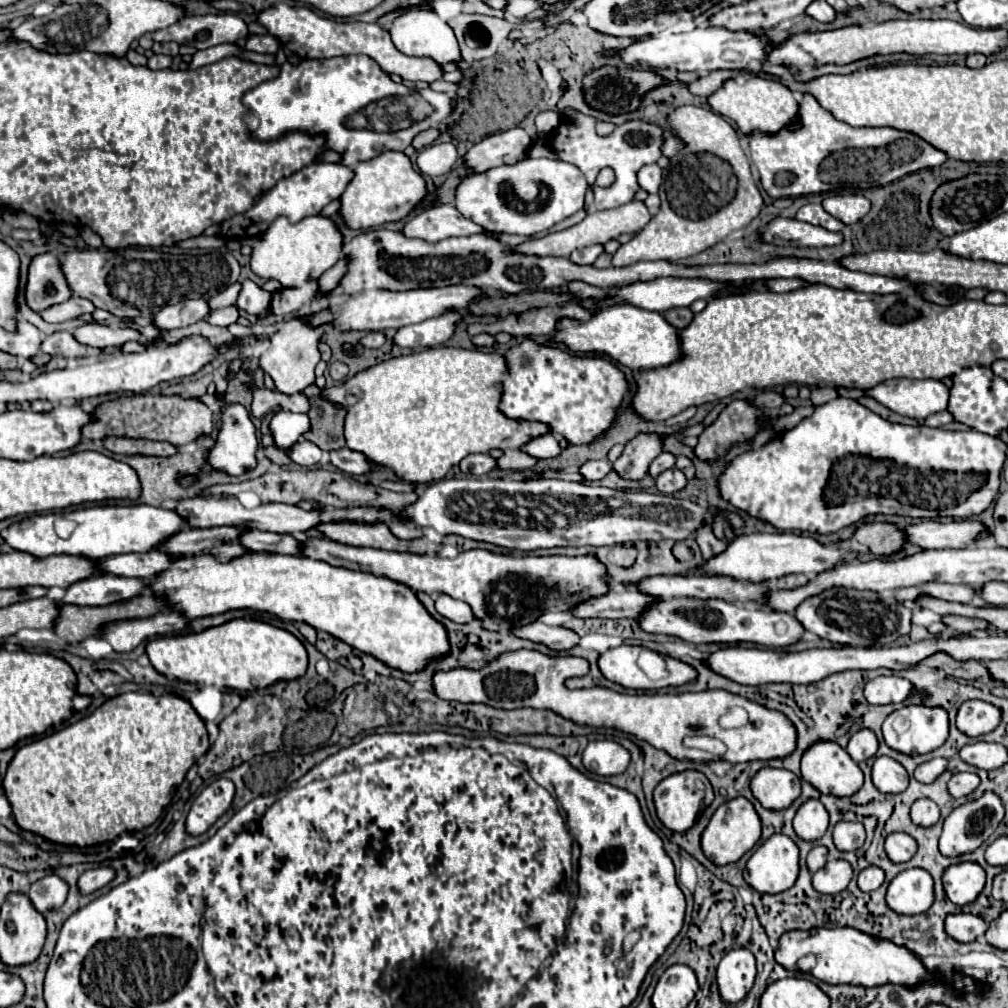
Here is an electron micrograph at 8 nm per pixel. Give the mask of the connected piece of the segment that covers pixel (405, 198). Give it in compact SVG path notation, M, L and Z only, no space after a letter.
M385 151L365 163L357 163L353 173L355 177L339 197L339 215L349 229L371 229L389 221L399 221L427 195L423 177L413 169L409 157L397 151Z

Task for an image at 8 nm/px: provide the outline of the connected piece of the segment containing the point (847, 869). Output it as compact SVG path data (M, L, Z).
M831 859L831 861L827 861L827 865L823 869L819 869L813 875L813 887L819 893L835 895L835 893L841 893L849 885L851 877L853 877L853 869L851 869L849 861Z

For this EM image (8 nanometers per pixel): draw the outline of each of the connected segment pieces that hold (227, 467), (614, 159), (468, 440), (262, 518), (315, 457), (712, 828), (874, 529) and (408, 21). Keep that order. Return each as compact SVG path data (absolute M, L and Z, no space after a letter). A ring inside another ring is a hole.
M229 405L221 411L223 429L209 453L209 465L213 469L241 475L255 467L257 437L249 411L243 405Z
M567 109L563 113L571 115L573 121L559 123L559 127L547 139L549 147L561 157L561 161L575 165L587 177L587 183L595 191L595 207L597 209L613 209L613 207L629 203L633 199L635 191L639 189L639 185L637 185L639 167L647 165L647 163L655 163L661 157L659 147L663 141L663 137L661 137L663 131L655 125L645 123L645 121L629 121L621 127L615 127L615 131L609 137L599 137L595 133L595 119L593 117L581 115L571 109ZM605 167L611 167L615 171L615 181L611 183L611 187L595 187L595 177Z
M433 347L433 349L425 349L425 351L419 351L419 353L413 353L413 355L405 355L405 357L395 357L395 359L389 359L389 361L383 361L379 365L373 365L361 373L357 373L355 377L347 379L345 383L341 385L335 385L335 387L325 387L321 391L321 399L327 399L327 401L335 401L339 403L347 415L345 415L345 441L347 441L347 447L351 451L359 451L363 453L369 463L375 463L375 465L381 465L385 469L391 469L399 479L407 481L407 483L433 483L433 481L439 481L447 475L447 471L455 465L459 465L461 459L465 459L467 455L471 453L487 453L491 449L519 449L521 445L525 445L527 441L531 441L533 437L539 437L543 433L549 431L547 425L543 423L535 423L535 421L513 421L513 419L507 419L499 409L497 409L497 403L499 403L499 391L501 391L501 381L503 381L503 375L505 375L507 367L505 367L505 359L497 353L483 353L483 351L477 351L477 349L455 349L455 347Z
M191 497L191 499L181 499L175 507L175 511L183 517L185 511L193 511L199 515L199 529L207 529L207 527L237 527L237 529L259 529L259 531L271 531L271 533L305 533L311 527L317 527L321 521L363 521L363 523L377 523L377 521L387 521L395 515L395 511L389 509L363 509L363 507L355 507L349 511L303 511L297 505L285 505L285 503L263 503L255 509L245 509L239 499L229 499L229 497Z
M301 441L301 443L297 443L297 445L289 451L289 455L291 455L291 459L293 459L297 465L301 465L301 467L313 467L313 465L317 465L319 459L321 459L321 449L319 449L317 445L309 443L309 441Z
M735 797L725 801L711 817L709 825L701 835L701 847L707 859L715 865L729 865L739 861L761 837L761 819L753 807L753 803L745 797Z
M869 523L861 525L855 533L855 539L869 547L875 555L891 555L905 547L905 535L897 525L889 523Z
M407 11L407 13L399 15L393 21L389 33L391 33L393 45L401 53L405 53L405 55L411 55L411 57L429 57L437 65L457 63L459 69L463 69L467 65L463 61L463 57L461 57L461 51L459 51L459 45L457 45L453 29L443 19L439 19L439 15L435 11Z

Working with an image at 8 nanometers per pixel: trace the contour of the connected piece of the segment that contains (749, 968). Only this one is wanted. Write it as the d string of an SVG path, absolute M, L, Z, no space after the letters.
M731 949L717 967L719 993L725 1003L739 1003L755 981L755 957L749 949Z

